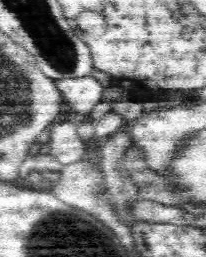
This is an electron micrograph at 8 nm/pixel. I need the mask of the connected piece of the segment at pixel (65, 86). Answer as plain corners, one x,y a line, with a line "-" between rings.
92,76
55,79
54,83
74,113
90,115
103,99
104,88

